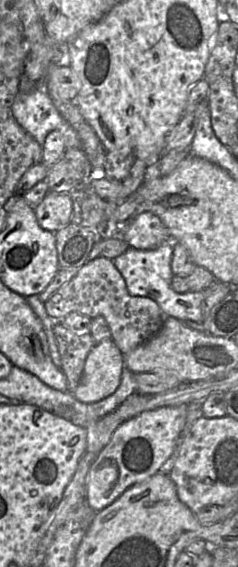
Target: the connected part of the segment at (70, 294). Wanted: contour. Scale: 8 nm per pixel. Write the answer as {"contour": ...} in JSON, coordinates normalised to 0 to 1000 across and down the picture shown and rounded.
{"contour":[[[416,451],[366,460],[315,489],[252,506],[193,533],[202,556],[244,568],[298,550],[391,563],[433,559],[458,573],[471,598],[517,626],[651,593],[681,578],[697,556],[626,524],[550,522],[529,497],[475,459]]]}

